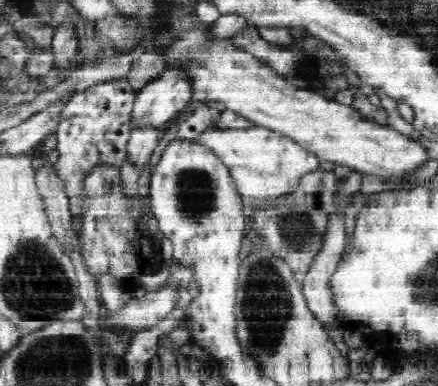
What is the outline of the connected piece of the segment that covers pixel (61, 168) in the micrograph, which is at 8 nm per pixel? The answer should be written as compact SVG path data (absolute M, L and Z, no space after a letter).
M120 79L74 92L70 101L64 105L52 161L54 171L64 183L64 192L68 196L74 217L80 217L85 212L83 181L86 174L104 162L121 169L131 136L131 114L136 95L137 91L130 86L127 79Z

